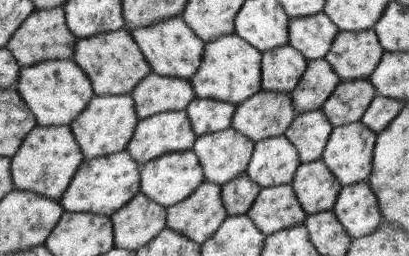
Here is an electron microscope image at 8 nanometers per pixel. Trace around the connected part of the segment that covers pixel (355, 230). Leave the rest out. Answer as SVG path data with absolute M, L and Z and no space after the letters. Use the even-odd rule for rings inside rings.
M368 180L343 186L333 212L353 239L374 233L384 222L379 197Z

